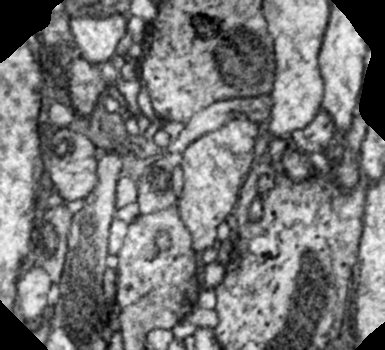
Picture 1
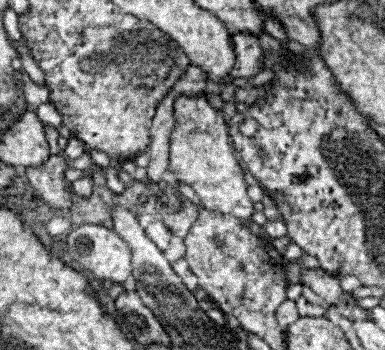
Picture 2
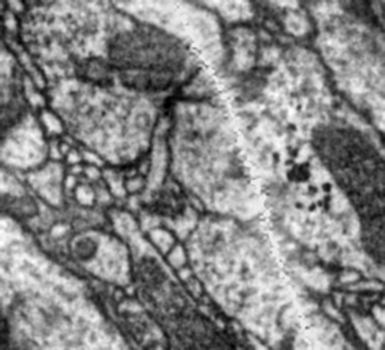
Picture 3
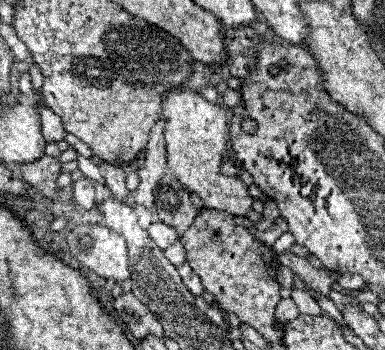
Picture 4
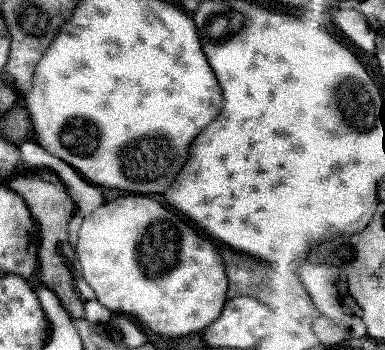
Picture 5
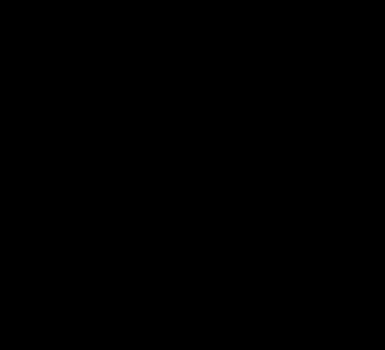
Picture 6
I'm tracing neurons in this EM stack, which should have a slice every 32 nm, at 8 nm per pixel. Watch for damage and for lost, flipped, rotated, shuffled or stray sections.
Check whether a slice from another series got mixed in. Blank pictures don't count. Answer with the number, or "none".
5

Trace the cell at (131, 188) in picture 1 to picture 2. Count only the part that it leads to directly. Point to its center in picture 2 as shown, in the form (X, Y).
(157, 232)

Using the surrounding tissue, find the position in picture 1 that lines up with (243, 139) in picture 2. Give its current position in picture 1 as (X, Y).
(254, 186)

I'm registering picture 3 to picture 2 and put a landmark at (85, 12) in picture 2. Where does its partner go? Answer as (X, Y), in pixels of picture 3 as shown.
(87, 17)

